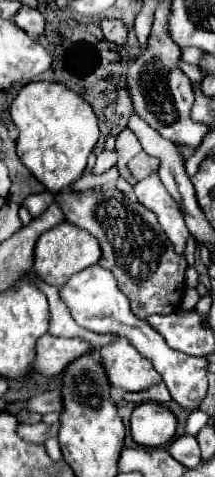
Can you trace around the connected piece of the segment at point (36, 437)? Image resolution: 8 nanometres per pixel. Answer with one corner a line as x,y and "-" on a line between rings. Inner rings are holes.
43,421
39,423
33,423
33,425
19,425
17,433
21,439
25,441
33,441
33,443
45,443
49,437
55,437
57,431
61,427
61,421
53,423
53,425
47,425

